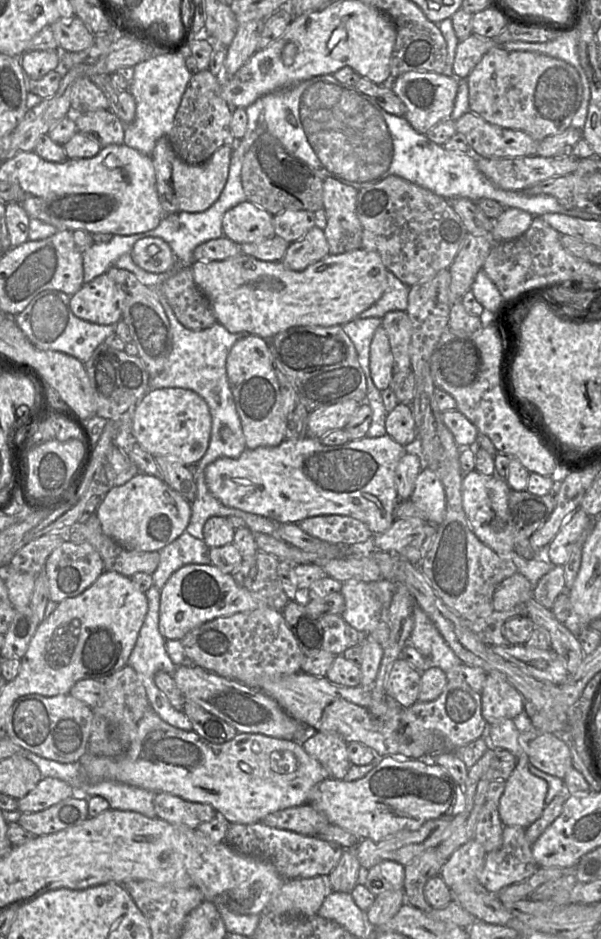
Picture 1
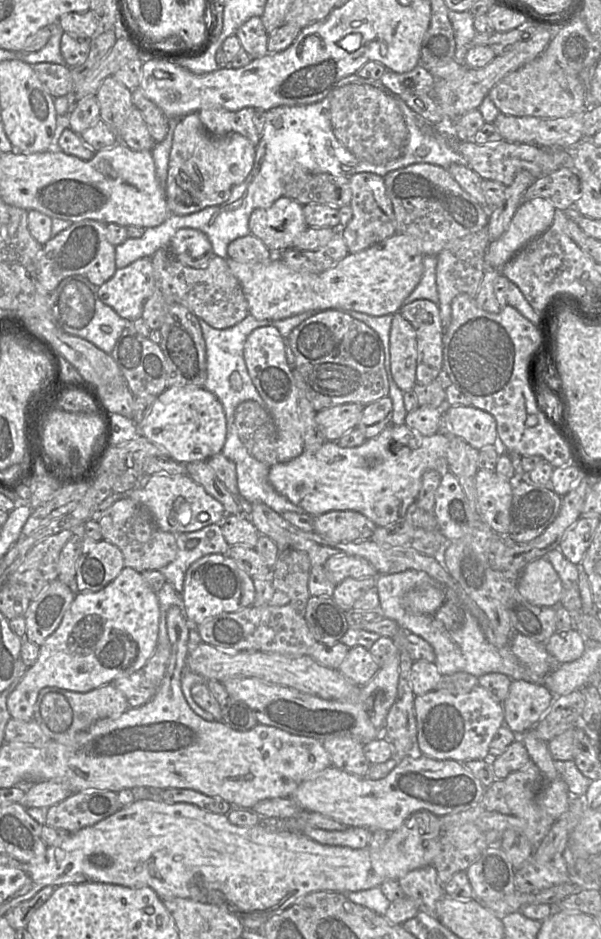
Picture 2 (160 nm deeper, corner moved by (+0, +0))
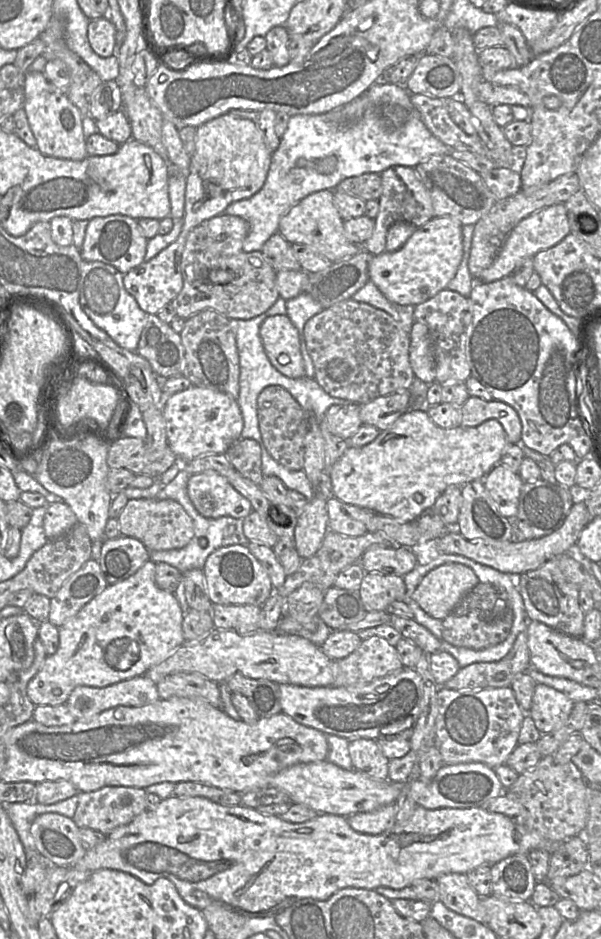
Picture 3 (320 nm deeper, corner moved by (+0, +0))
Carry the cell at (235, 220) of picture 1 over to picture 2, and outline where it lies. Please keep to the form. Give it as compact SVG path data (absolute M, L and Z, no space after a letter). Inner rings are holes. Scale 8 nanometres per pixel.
M281 197L269 207L256 209L249 219L250 234L261 239L272 252L292 248L296 237L309 228L303 208L299 202Z

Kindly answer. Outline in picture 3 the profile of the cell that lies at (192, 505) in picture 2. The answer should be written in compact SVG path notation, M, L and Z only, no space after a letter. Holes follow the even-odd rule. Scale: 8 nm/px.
M216 472L192 475L187 493L197 512L206 518L230 516L243 519L253 512L249 500Z

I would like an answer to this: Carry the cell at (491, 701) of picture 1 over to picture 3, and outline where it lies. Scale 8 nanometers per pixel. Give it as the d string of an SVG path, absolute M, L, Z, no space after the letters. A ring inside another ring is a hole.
M544 684L534 689L529 715L536 728L543 734L560 727L569 717L574 701L558 690Z

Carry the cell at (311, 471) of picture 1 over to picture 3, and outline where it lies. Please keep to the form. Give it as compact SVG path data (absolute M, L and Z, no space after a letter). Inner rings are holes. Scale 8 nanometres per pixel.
M410 408L374 441L363 447L349 447L331 466L329 475L332 494L334 498L344 503L366 508L403 522L413 522L426 509L433 506L447 487L462 486L484 478L500 463L509 444L502 425L495 419L477 427L441 428L431 420L426 411Z

